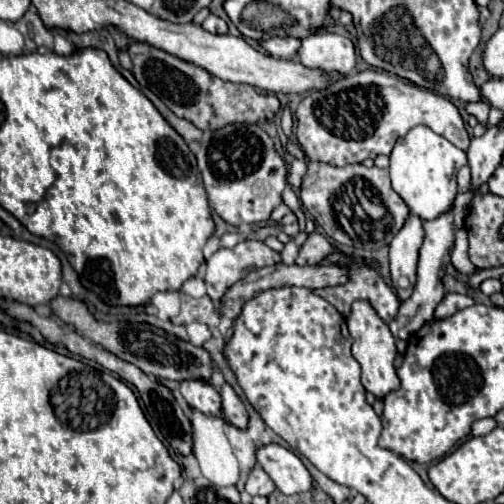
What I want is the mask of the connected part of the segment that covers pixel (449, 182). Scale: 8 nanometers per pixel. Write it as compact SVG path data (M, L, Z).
M419 125L411 129L403 139L399 139L391 153L391 185L407 203L413 215L421 219L435 219L451 207L457 195L457 171L465 163L467 155L461 149L425 125Z

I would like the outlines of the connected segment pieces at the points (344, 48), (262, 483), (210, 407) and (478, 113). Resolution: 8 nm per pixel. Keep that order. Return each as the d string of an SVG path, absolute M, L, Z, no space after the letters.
M323 33L301 39L295 59L309 69L347 75L355 67L355 47L347 37Z
M255 465L247 477L247 483L245 483L245 491L255 497L255 495L261 495L261 497L269 497L273 491L275 491L275 483L267 477L267 473Z
M181 381L181 395L189 403L189 407L223 419L221 411L221 395L213 385L203 385L203 381Z
M479 101L479 103L469 103L469 105L467 105L467 113L475 115L475 117L477 117L477 121L479 121L481 125L487 125L489 105L487 105L487 103L483 103L483 101Z

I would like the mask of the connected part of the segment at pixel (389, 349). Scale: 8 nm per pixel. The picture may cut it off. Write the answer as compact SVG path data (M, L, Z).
M367 301L355 303L355 309L351 311L347 325L349 325L349 333L353 337L353 357L361 365L361 383L363 383L365 391L371 391L379 399L389 395L391 391L397 391L401 385L395 365L393 365L397 347L395 347L395 339L393 339L389 327L377 317L377 313L371 309L371 305L367 305Z

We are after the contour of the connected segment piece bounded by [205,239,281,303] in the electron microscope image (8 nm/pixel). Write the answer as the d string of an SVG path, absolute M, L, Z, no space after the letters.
M257 239L241 241L231 249L219 249L207 261L207 293L215 303L219 303L229 287L241 281L247 271L277 263L281 263L281 255Z

